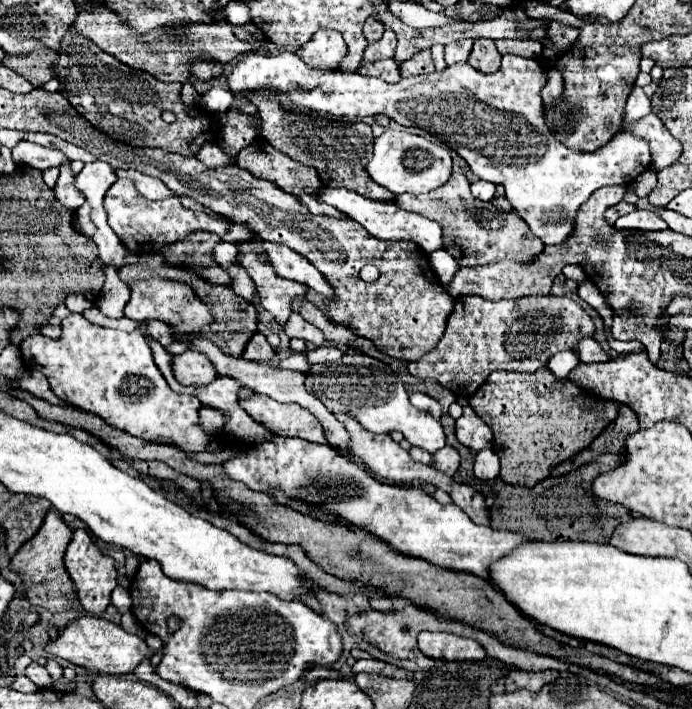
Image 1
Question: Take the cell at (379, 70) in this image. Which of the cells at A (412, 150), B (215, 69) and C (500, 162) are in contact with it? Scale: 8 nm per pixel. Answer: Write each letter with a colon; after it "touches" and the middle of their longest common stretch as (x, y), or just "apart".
A: apart
B: apart
C: touches (378, 78)

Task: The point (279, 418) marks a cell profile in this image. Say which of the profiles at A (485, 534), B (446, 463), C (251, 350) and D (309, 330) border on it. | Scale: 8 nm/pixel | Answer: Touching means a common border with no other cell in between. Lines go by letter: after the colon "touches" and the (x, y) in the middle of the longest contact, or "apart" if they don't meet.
A: touches (300, 437)
B: apart
C: apart
D: apart

